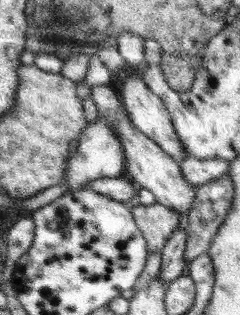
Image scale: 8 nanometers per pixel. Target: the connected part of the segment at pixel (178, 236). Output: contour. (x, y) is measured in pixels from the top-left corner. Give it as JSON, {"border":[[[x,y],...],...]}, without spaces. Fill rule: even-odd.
{"border":[[[179,227],[173,230],[169,240],[161,252],[161,269],[159,278],[167,284],[183,275],[185,269],[185,248],[187,245],[187,232]]]}

